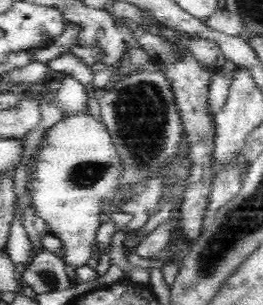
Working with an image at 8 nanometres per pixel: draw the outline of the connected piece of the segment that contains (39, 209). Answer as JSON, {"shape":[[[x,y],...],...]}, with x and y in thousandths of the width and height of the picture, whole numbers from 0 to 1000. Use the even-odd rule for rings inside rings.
{"shape":[[[342,361],[236,384],[179,426],[148,485],[148,521],[122,580],[106,584],[118,607],[99,607],[99,626],[114,613],[125,633],[114,679],[167,731],[183,731],[198,767],[228,780],[247,823],[240,849],[278,895],[281,882],[327,872],[369,843],[373,702],[395,682],[395,652],[449,636],[475,554],[452,538],[426,443]]]}

